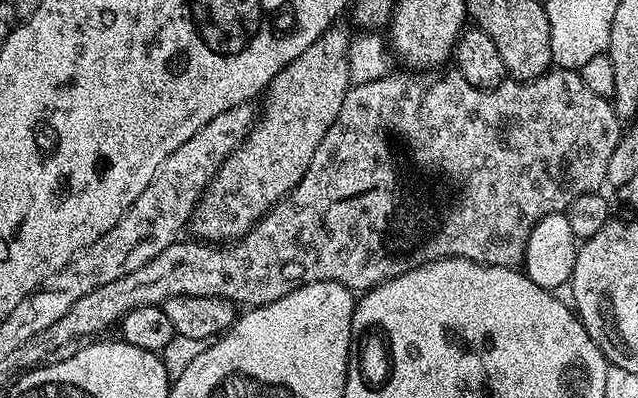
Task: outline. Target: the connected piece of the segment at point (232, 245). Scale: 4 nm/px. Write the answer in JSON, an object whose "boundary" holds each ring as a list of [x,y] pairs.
{"boundary":[[[458,69],[444,70],[435,73],[430,79],[430,74],[392,73],[381,77],[377,81],[356,83],[347,88],[345,101],[341,101],[341,113],[337,113],[337,121],[325,133],[321,145],[313,153],[313,161],[305,169],[301,181],[295,188],[279,200],[242,239],[228,242],[226,245],[216,245],[210,241],[194,241],[183,243],[176,241],[170,243],[153,261],[141,265],[141,269],[133,269],[133,273],[125,273],[117,281],[109,281],[93,293],[85,293],[81,301],[73,301],[72,307],[66,311],[65,317],[60,317],[49,325],[49,329],[41,329],[41,333],[33,333],[29,341],[25,341],[27,351],[31,351],[33,364],[44,362],[46,355],[54,356],[58,347],[70,348],[74,339],[86,340],[95,337],[98,331],[106,327],[114,328],[133,309],[161,305],[169,297],[192,295],[193,297],[221,297],[244,308],[264,307],[266,303],[277,301],[285,297],[293,289],[303,287],[306,283],[339,283],[342,287],[350,287],[352,292],[366,293],[372,287],[379,287],[386,279],[395,279],[399,275],[409,273],[426,263],[432,263],[444,257],[452,259],[461,257],[471,259],[474,263],[488,263],[491,267],[518,268],[527,251],[527,242],[531,231],[547,215],[557,215],[566,212],[572,201],[582,195],[598,192],[607,182],[609,169],[609,156],[613,149],[617,149],[617,141],[621,134],[621,120],[615,111],[615,104],[611,99],[597,97],[597,93],[590,91],[585,86],[585,81],[579,76],[578,71],[564,71],[552,69],[535,79],[520,81],[510,77],[504,78],[502,83],[490,87],[487,91],[480,87],[469,85]]]}

